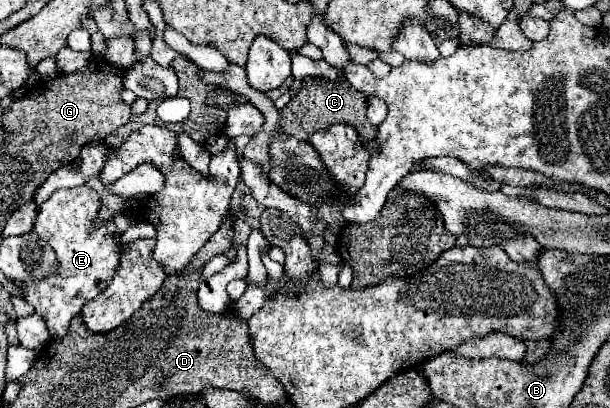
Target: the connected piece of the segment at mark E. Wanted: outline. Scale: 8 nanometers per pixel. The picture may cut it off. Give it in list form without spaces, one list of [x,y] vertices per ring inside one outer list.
[[[80,185],[74,189],[58,189],[56,193],[52,193],[36,215],[34,233],[46,237],[50,247],[56,251],[60,271],[52,277],[46,277],[40,283],[30,285],[28,289],[24,289],[24,293],[26,301],[36,309],[36,313],[44,317],[52,341],[68,333],[72,317],[76,317],[82,305],[94,299],[106,287],[106,279],[110,281],[116,273],[118,245],[112,241],[112,235],[118,229],[114,227],[112,221],[104,223],[100,229],[92,229],[98,209],[100,209],[98,191],[94,191],[88,185]]]

